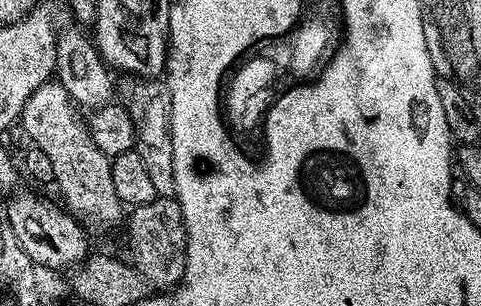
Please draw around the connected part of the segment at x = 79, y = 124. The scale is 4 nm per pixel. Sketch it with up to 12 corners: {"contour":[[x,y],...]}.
{"contour":[[58,79],[21,126],[49,155],[62,204],[91,231],[124,220],[111,158]]}

